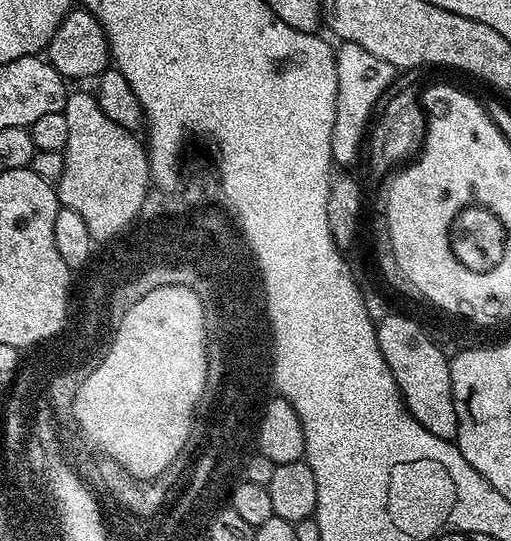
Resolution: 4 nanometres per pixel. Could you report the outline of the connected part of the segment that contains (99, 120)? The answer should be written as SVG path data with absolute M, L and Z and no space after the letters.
M73 90L69 94L68 99L64 103L64 116L66 117L66 129L70 129L70 137L66 140L66 149L64 150L64 168L62 169L62 177L60 182L55 184L57 195L60 196L61 207L69 207L74 209L74 213L79 213L82 217L82 221L86 221L86 229L90 229L93 240L96 241L110 241L115 235L123 235L128 226L132 225L128 222L131 219L133 223L136 223L140 212L145 207L145 199L147 199L150 186L150 168L148 166L148 153L143 142L140 143L136 140L137 136L131 131L122 129L122 125L114 125L114 121L110 121L110 117L106 117L106 113L102 113L102 109L98 105L95 94L89 93L88 95L84 91Z

